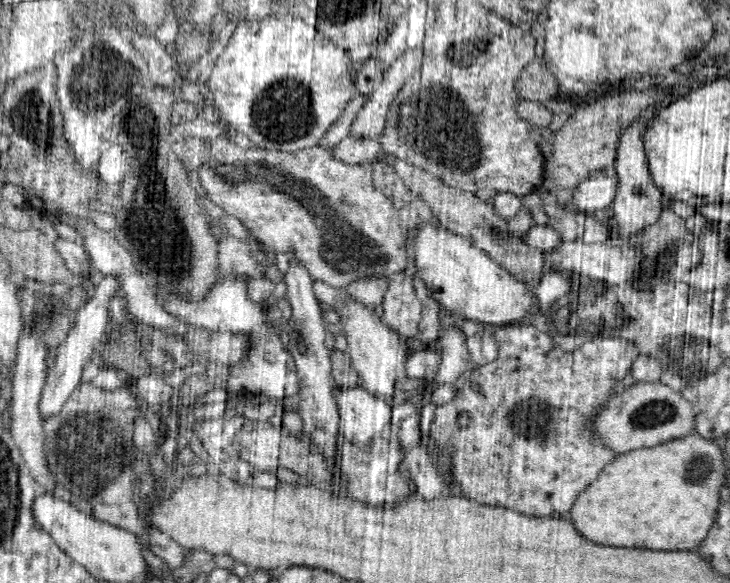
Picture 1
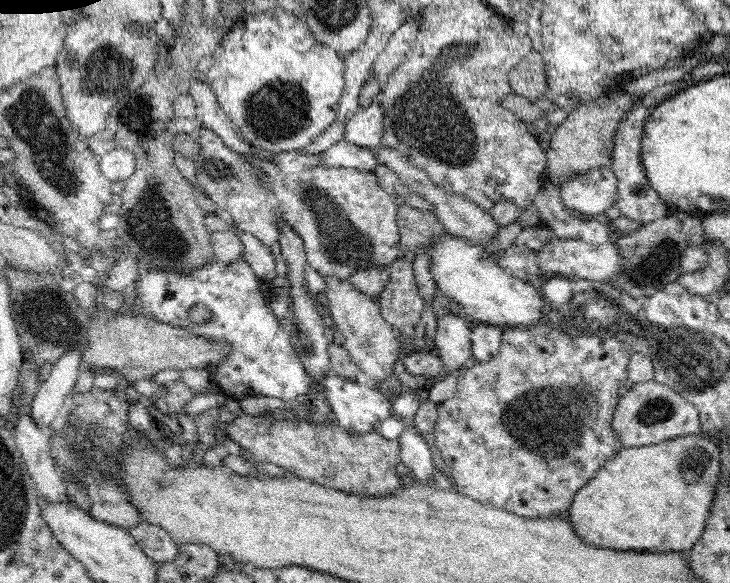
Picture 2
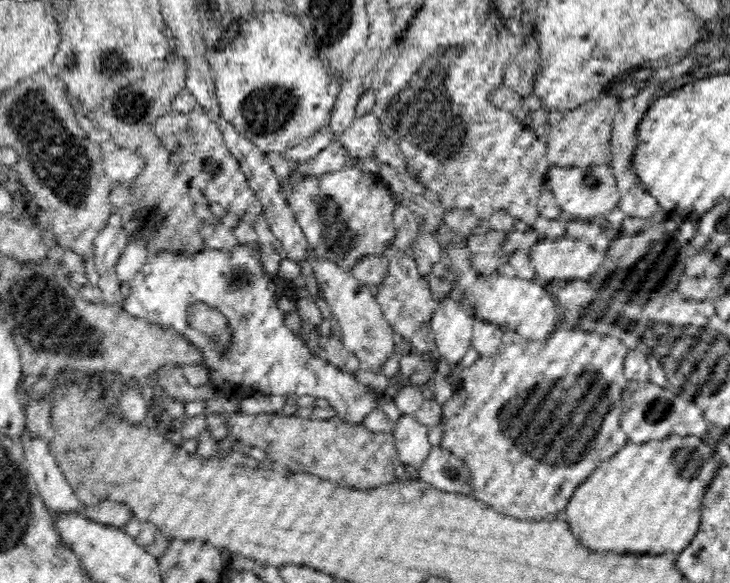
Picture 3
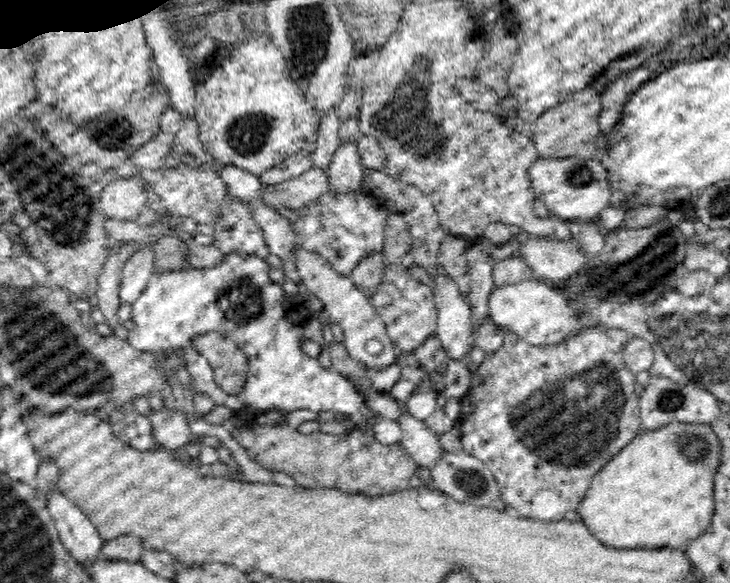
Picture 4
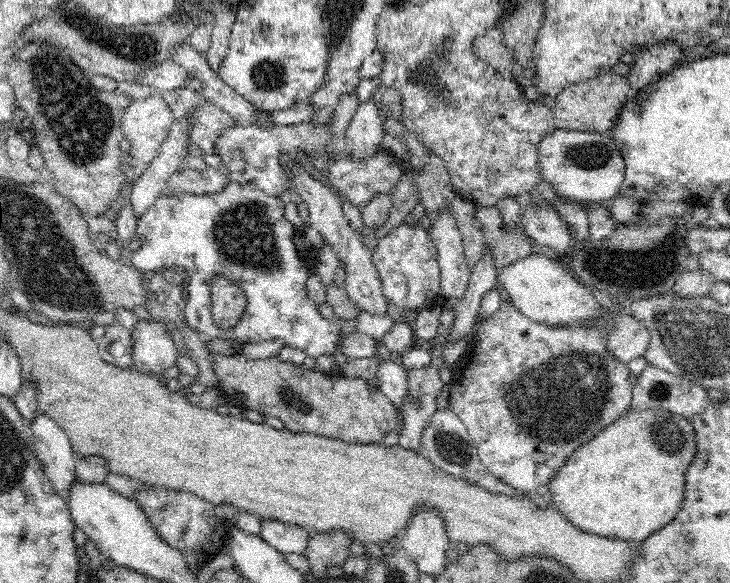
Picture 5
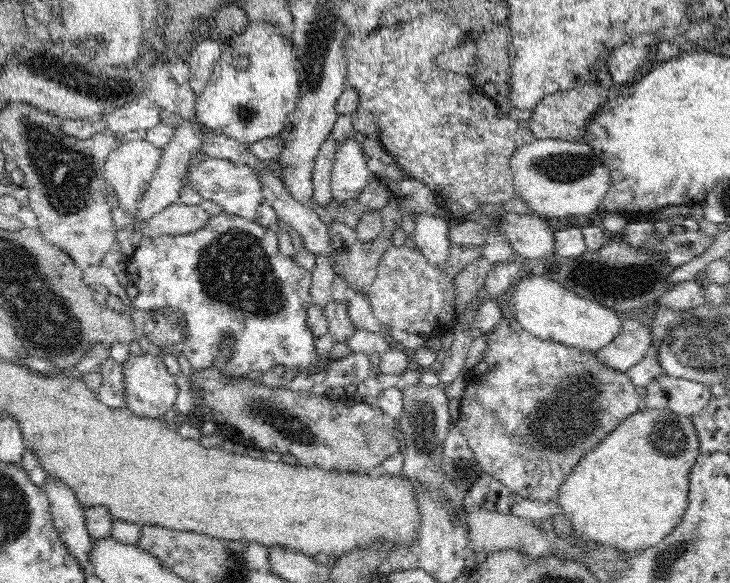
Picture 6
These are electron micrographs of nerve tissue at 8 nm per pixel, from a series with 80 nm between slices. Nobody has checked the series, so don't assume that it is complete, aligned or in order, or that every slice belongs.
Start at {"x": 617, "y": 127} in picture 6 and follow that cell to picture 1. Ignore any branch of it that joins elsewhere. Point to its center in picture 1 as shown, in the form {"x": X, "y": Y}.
{"x": 724, "y": 142}

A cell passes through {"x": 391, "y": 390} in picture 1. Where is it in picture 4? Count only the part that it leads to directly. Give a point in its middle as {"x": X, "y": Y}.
{"x": 353, "y": 310}

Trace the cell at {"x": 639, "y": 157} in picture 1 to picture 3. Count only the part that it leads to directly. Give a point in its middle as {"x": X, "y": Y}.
{"x": 634, "y": 200}

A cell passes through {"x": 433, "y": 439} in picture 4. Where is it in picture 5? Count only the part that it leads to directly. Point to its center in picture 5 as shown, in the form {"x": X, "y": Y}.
{"x": 395, "y": 380}

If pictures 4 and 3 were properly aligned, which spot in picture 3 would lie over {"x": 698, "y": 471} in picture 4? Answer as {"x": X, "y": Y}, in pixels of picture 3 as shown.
{"x": 682, "y": 483}

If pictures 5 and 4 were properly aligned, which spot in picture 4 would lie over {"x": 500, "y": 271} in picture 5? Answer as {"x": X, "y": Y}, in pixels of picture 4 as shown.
{"x": 498, "y": 301}

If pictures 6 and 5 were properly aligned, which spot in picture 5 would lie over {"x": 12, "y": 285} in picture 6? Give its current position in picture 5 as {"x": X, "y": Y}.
{"x": 19, "y": 231}

